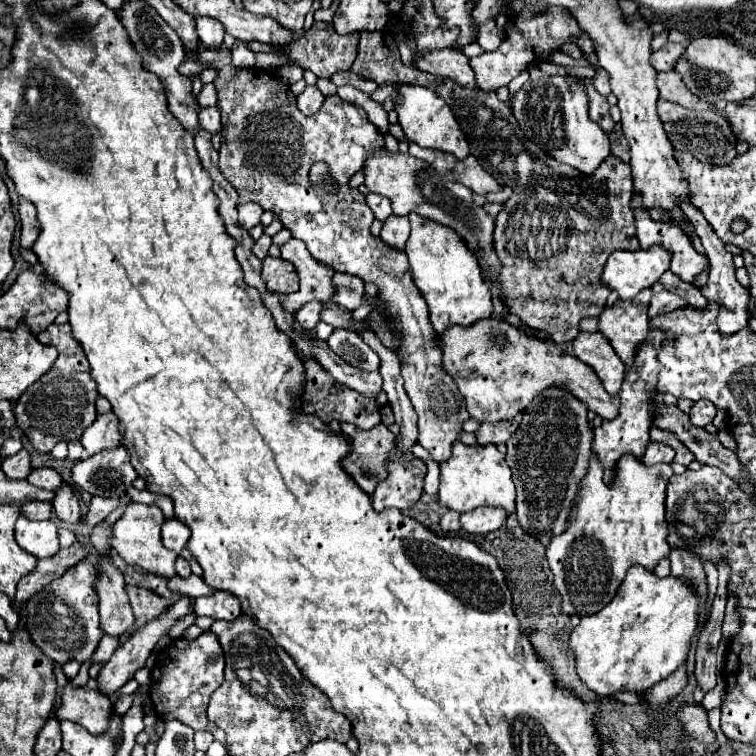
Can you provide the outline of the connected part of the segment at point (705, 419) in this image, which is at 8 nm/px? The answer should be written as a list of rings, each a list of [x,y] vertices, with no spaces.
[[[697,400],[695,406],[689,412],[689,418],[691,418],[691,424],[695,424],[699,428],[705,428],[715,418],[715,406],[713,406],[713,402],[709,402],[709,400]]]

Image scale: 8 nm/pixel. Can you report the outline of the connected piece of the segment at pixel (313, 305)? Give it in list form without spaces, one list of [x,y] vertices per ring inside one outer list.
[[[309,302],[309,304],[305,304],[301,310],[297,310],[295,320],[299,322],[301,328],[311,330],[311,328],[315,328],[315,324],[319,322],[319,312],[321,312],[321,308],[323,308],[321,302]]]

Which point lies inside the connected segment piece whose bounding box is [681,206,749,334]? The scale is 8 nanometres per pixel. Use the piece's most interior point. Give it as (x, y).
(723, 288)

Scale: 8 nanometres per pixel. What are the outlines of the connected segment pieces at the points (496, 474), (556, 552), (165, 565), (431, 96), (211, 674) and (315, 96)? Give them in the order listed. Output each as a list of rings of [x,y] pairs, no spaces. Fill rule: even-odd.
[[[457,442],[453,446],[453,454],[441,466],[441,486],[439,486],[439,502],[455,512],[475,510],[479,506],[497,506],[507,512],[507,516],[515,514],[515,484],[511,480],[511,470],[505,462],[505,456],[493,444],[485,446],[465,446]]]
[[[591,454],[589,470],[571,506],[567,530],[555,536],[545,548],[565,614],[595,614],[611,602],[629,566],[641,564],[653,570],[657,562],[669,554],[665,486],[671,474],[669,464],[645,466],[639,458],[623,454],[613,468],[611,486],[607,486],[597,454]]]
[[[131,502],[125,508],[123,516],[113,524],[113,542],[111,544],[121,554],[121,558],[125,558],[125,562],[129,562],[131,566],[141,566],[143,570],[149,570],[151,574],[171,578],[171,576],[175,576],[177,554],[173,554],[171,550],[165,550],[165,546],[161,542],[163,522],[165,522],[165,516],[161,514],[161,510],[157,506],[145,506],[145,504]]]
[[[393,84],[397,86],[397,106],[395,112],[399,116],[399,124],[409,142],[419,144],[421,148],[435,148],[441,152],[455,154],[457,158],[465,158],[469,154],[469,144],[451,112],[441,96],[437,96],[431,88],[415,86],[415,84]]]
[[[203,632],[195,640],[173,640],[165,650],[159,652],[155,668],[151,670],[151,686],[149,698],[155,706],[155,712],[161,720],[179,720],[193,730],[217,732],[213,722],[209,722],[205,710],[211,694],[223,682],[225,658],[219,644],[219,638],[213,632]]]
[[[305,88],[299,96],[297,96],[297,102],[299,102],[299,110],[305,114],[305,116],[313,116],[317,114],[317,110],[321,108],[325,96],[319,92],[319,88]]]

